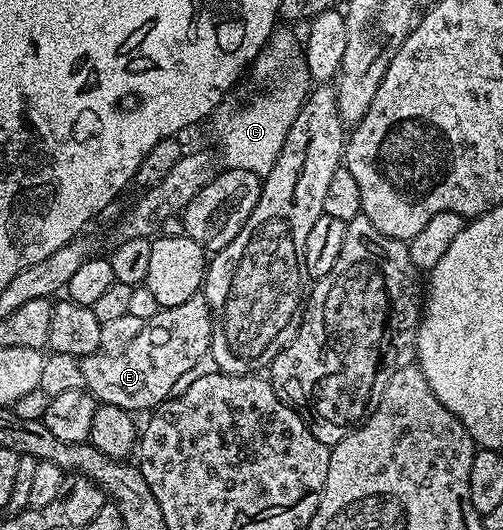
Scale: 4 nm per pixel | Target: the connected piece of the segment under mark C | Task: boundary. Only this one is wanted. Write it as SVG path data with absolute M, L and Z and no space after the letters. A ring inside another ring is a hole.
M282 30L275 31L268 47L254 61L253 71L262 80L274 80L270 84L270 89L267 92L260 93L259 96L252 97L243 108L234 108L231 112L219 111L213 121L213 123L215 122L214 136L218 139L219 146L222 147L222 156L227 160L225 163L229 167L243 168L249 172L255 172L259 178L264 178L270 173L272 166L276 166L276 158L280 158L284 138L288 138L288 130L292 126L292 122L296 122L296 114L302 109L302 102L308 95L306 84L311 83L311 78L306 69L305 59L300 55L299 49L298 52L294 49L293 34L282 32Z

